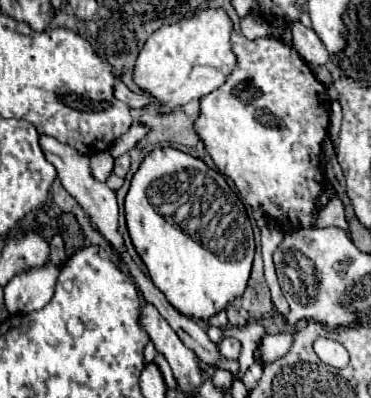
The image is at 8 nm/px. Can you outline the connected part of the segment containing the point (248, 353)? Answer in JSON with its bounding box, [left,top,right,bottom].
[225,320,265,380]

